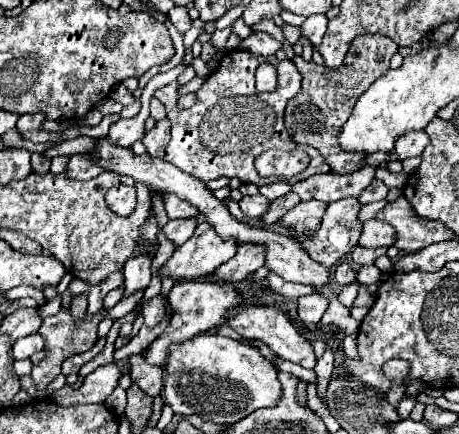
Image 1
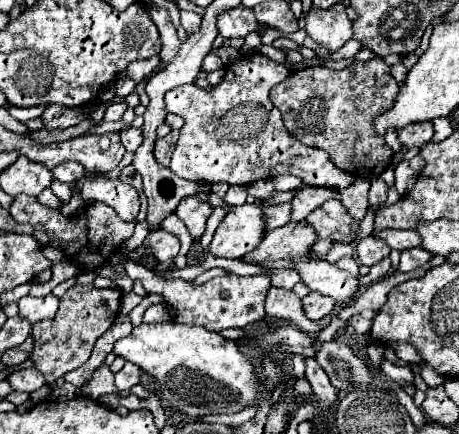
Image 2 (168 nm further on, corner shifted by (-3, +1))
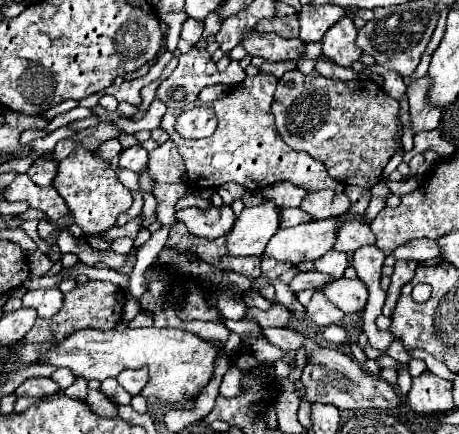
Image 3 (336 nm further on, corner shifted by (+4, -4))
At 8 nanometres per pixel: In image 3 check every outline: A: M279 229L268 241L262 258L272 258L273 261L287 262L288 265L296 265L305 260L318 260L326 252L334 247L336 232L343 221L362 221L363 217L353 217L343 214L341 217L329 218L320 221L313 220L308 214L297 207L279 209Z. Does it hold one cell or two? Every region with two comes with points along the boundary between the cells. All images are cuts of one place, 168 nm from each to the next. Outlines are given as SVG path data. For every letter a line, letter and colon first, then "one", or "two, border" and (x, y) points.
A: two, border (313, 220), (296, 224), (279, 228)

